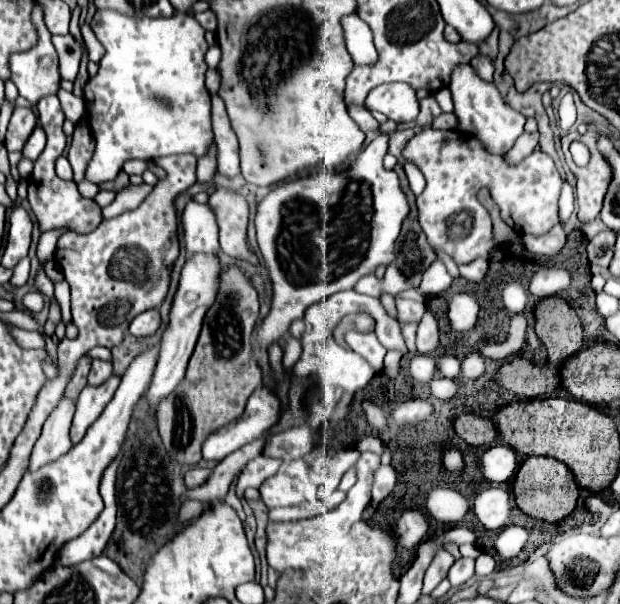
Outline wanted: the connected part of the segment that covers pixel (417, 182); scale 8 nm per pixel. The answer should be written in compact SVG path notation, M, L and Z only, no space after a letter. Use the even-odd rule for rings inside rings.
M405 164L405 174L407 174L407 178L409 178L409 186L411 186L413 194L419 196L419 194L423 192L423 188L425 188L425 178L423 178L423 174L421 174L413 164Z

